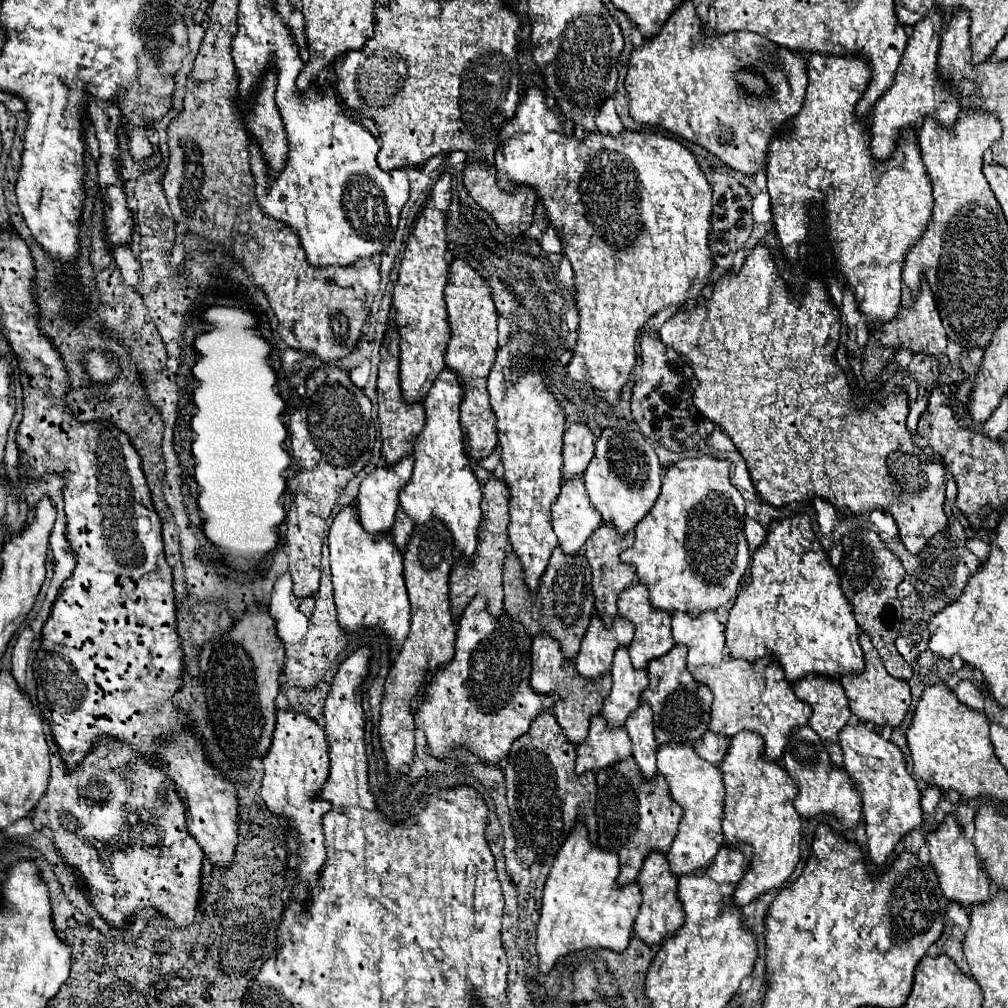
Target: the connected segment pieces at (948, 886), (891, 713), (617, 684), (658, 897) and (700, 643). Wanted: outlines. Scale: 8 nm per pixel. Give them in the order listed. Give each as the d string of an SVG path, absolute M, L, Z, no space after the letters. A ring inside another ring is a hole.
M948 815L936 831L928 833L926 843L930 845L930 861L938 873L940 889L950 901L958 901L970 909L974 903L984 903L990 899L990 877L976 857L974 843L964 837L956 815Z
M860 633L858 641L860 641L860 647L864 651L864 661L866 661L864 671L858 673L858 675L840 677L840 681L846 689L846 695L850 699L850 711L860 721L864 721L868 725L874 725L874 727L886 727L886 725L888 727L898 727L902 723L906 711L908 711L908 705L910 705L910 687L908 687L906 681L888 675L888 671L882 665L882 659L880 659L878 651L872 647L870 637L866 633Z
M618 649L612 663L612 691L604 699L602 713L610 727L624 725L630 711L640 705L640 695L648 687L648 671L634 669L628 657L628 649Z
M652 851L646 857L642 871L638 873L638 885L642 887L642 905L640 905L636 923L634 923L634 933L646 945L652 945L652 947L662 945L662 941L668 935L676 933L684 925L684 909L678 899L678 877L672 877L672 873L668 869L668 859L664 853Z
M714 611L692 617L690 613L672 613L672 635L678 645L688 647L688 671L698 665L720 665L724 659L724 625Z

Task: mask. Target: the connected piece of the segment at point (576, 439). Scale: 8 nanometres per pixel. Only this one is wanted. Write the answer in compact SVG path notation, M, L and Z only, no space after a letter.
M572 423L564 433L564 467L562 475L572 479L576 475L584 475L592 455L594 455L594 433L586 423Z

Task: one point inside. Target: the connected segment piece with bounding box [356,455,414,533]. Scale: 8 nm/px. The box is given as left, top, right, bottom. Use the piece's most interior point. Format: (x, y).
(377, 502)

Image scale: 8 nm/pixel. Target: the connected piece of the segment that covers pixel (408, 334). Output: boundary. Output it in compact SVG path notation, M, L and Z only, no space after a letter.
M442 173L436 181L422 215L418 217L404 249L404 257L398 271L392 303L396 309L394 321L400 327L400 385L404 401L422 403L436 375L446 367L444 353L448 347L448 315L444 303L444 287L448 277L446 263L446 215L452 201L452 177Z

